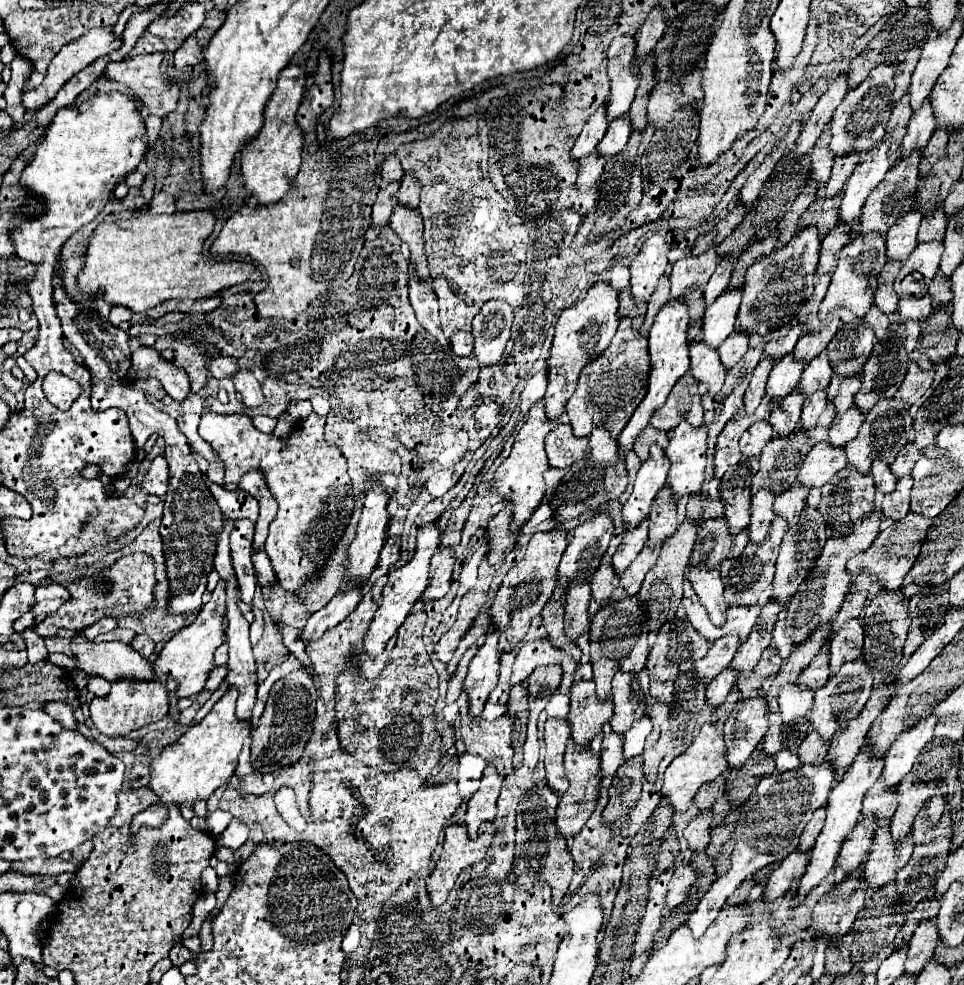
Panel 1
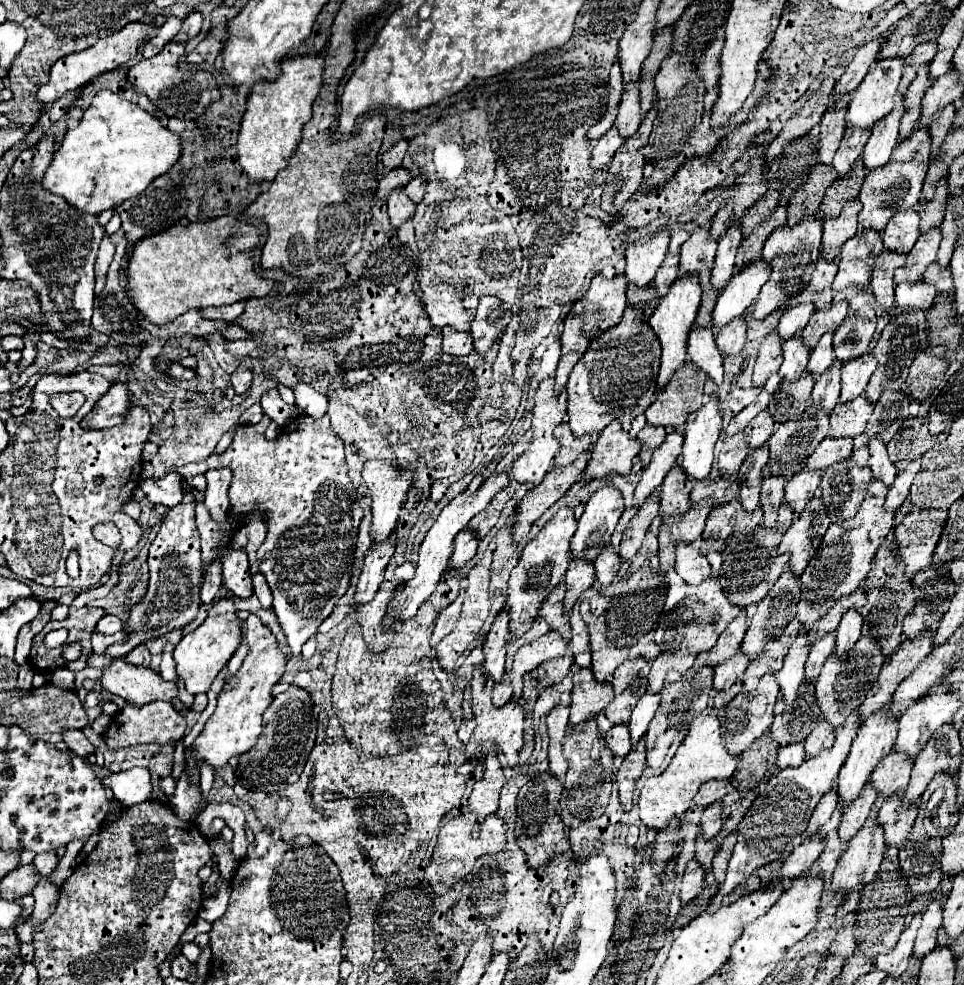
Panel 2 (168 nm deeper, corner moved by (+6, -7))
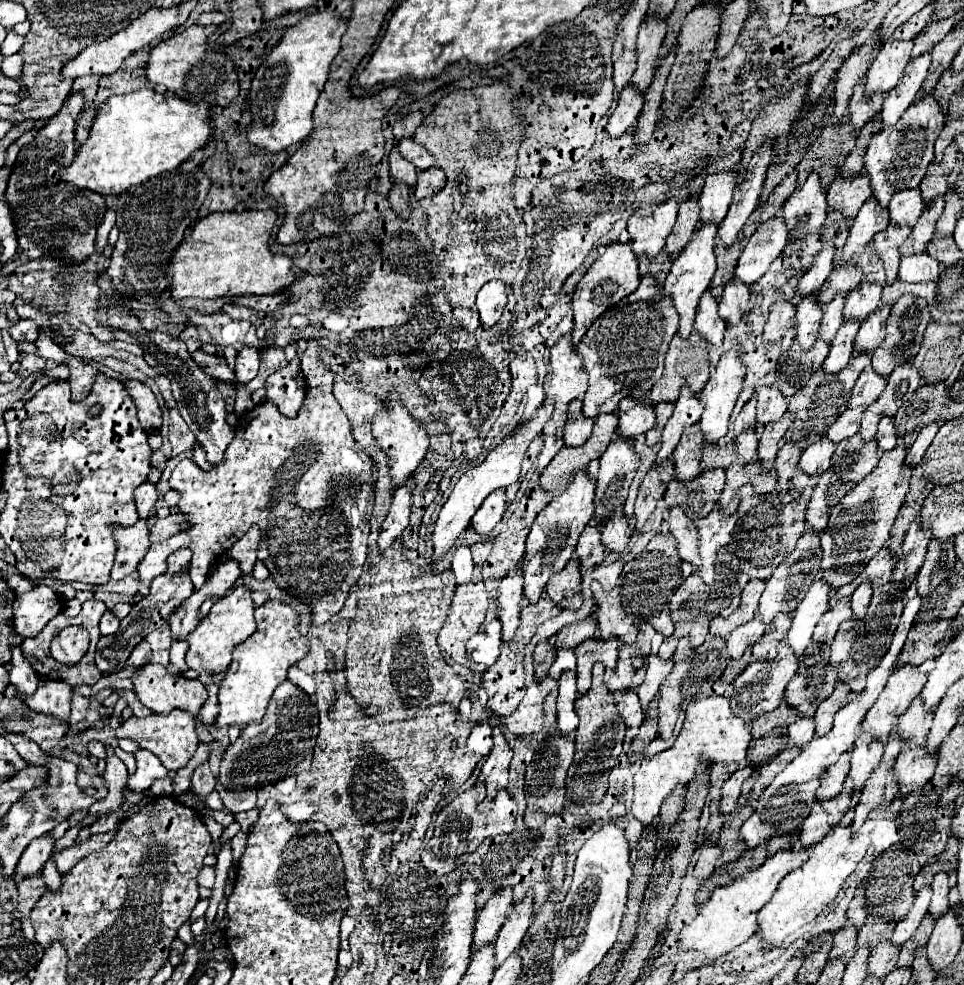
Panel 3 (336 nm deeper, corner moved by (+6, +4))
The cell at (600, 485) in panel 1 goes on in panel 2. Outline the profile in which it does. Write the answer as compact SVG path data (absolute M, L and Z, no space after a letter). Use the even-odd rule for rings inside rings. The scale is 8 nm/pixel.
M611 422L593 446L595 448L591 450L591 460L585 474L595 478L609 476L611 472L627 476L633 466L631 460L641 452L639 440L623 432L621 422Z

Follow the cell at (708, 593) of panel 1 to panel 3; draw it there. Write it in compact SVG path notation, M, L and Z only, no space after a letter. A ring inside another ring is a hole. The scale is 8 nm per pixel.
M673 507L669 511L669 527L671 527L671 535L677 541L677 551L679 557L687 563L691 563L695 569L699 569L701 561L699 561L699 535L697 535L697 527L693 525L691 519L687 519L683 515L683 511L679 511L679 507Z

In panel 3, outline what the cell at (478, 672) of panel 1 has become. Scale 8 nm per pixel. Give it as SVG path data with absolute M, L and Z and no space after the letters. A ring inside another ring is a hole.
M505 577L501 581L501 589L497 593L497 609L501 621L501 639L509 643L519 625L519 601L523 599L523 579L521 577Z

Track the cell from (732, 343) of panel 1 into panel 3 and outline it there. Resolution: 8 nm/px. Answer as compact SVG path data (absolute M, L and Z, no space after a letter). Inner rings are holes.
M731 279L719 300L719 315L727 325L737 325L749 303L749 287Z

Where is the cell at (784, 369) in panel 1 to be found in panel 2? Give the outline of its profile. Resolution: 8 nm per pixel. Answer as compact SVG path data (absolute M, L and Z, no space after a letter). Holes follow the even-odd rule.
M801 334L797 336L791 336L789 340L783 342L783 364L779 368L779 374L789 378L789 380L795 380L795 378L801 378L807 370L807 360L809 360L809 346L803 344L803 338Z

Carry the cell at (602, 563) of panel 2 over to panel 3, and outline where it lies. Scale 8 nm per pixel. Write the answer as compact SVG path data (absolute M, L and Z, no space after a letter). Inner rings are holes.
M623 515L611 517L605 523L605 527L601 529L601 543L611 553L623 553L629 543L629 537L631 537L631 531L629 531L627 519Z

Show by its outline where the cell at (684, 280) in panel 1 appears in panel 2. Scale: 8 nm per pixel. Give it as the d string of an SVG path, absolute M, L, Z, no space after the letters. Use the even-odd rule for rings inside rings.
M701 226L697 228L689 240L681 246L681 262L679 262L679 270L699 270L703 266L711 268L713 260L715 260L715 250L717 250L717 238L711 236L709 228Z

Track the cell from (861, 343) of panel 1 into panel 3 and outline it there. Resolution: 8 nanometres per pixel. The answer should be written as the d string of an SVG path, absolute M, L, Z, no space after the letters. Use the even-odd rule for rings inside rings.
M863 281L857 291L851 291L845 299L843 321L859 321L863 323L869 315L873 315L881 307L881 285Z

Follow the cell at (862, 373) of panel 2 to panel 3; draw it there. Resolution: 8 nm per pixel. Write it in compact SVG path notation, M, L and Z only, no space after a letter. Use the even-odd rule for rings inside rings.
M881 307L875 311L875 315L871 315L871 319L865 319L859 327L855 345L853 345L853 355L859 353L871 353L873 349L879 347L879 343L883 343L885 337L885 321L889 317L889 309L891 307Z

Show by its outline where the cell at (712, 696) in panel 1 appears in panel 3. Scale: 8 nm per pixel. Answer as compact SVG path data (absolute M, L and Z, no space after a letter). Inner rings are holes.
M759 617L745 623L743 627L735 629L727 639L727 655L729 655L729 659L739 659L745 653L745 649L751 647L763 633L765 633L765 627L763 627Z

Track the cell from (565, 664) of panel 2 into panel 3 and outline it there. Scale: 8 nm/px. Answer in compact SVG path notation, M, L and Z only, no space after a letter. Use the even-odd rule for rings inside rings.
M589 617L589 619L585 619L585 621L579 621L579 623L575 623L575 625L565 627L563 631L559 631L559 633L555 635L555 649L561 651L561 649L569 649L569 647L573 649L573 647L581 645L585 639L593 637L595 627L597 627L597 621L595 621L593 617Z

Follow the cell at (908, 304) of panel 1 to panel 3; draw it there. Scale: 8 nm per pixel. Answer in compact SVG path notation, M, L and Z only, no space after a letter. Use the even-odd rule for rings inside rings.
M927 253L901 257L901 265L899 265L901 281L923 283L923 281L937 281L937 277L939 277L939 263L931 259Z

